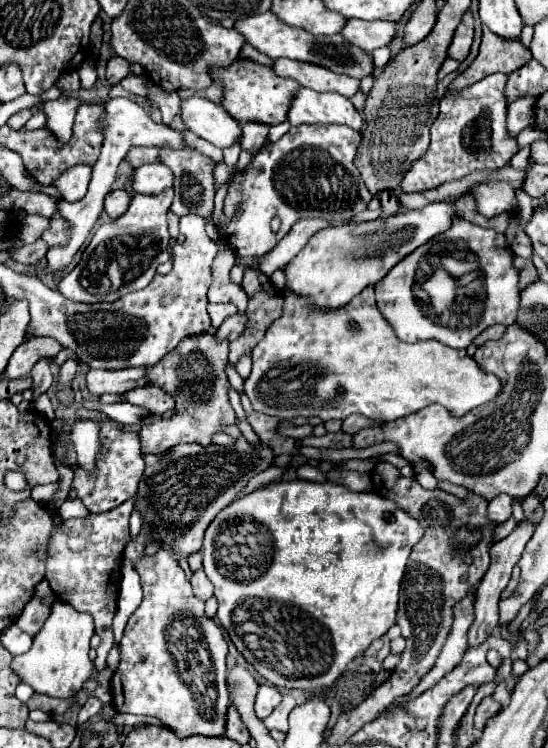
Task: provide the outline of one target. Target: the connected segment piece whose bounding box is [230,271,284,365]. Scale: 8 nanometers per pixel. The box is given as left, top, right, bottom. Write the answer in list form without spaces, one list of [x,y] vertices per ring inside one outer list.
[[[246,271],[242,287],[248,295],[246,309],[246,329],[244,333],[230,343],[230,361],[236,365],[240,355],[252,353],[256,343],[264,337],[270,323],[274,323],[282,315],[282,293],[272,285],[270,277],[262,271]]]

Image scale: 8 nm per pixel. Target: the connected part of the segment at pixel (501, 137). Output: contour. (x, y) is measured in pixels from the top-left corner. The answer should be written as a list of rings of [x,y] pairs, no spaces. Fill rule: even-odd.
[[[496,73],[496,75],[484,77],[476,85],[466,87],[458,97],[452,97],[450,93],[446,93],[446,97],[440,103],[440,115],[432,125],[432,143],[430,143],[426,155],[422,159],[418,159],[412,165],[412,169],[404,175],[402,191],[410,193],[410,191],[434,189],[446,181],[462,179],[468,173],[482,171],[482,169],[500,169],[510,163],[510,159],[518,153],[520,147],[518,147],[518,141],[514,137],[510,137],[508,129],[506,129],[506,115],[508,115],[508,101],[504,95],[506,81],[508,81],[508,75]],[[482,119],[492,129],[490,149],[472,153],[466,147],[462,147],[462,131],[466,125],[470,125],[474,121],[482,121]]]

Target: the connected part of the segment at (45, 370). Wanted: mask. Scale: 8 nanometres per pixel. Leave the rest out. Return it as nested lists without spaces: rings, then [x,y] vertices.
[[[46,359],[38,361],[38,363],[34,365],[34,369],[32,369],[32,373],[30,373],[30,375],[32,375],[32,379],[34,379],[34,383],[32,383],[34,397],[32,397],[30,407],[34,407],[34,401],[36,401],[42,393],[46,393],[46,391],[50,389],[50,385],[52,385],[54,377],[52,377],[52,371],[50,371],[50,363],[48,363]]]

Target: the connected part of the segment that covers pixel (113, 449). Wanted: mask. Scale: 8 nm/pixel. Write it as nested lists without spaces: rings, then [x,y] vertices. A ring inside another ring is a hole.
[[[116,421],[100,423],[98,427],[100,427],[100,445],[96,453],[96,469],[86,471],[78,463],[70,465],[74,471],[72,489],[76,489],[76,495],[90,509],[90,513],[102,513],[132,499],[144,473],[144,451],[138,439],[138,431],[124,431],[122,425]]]

